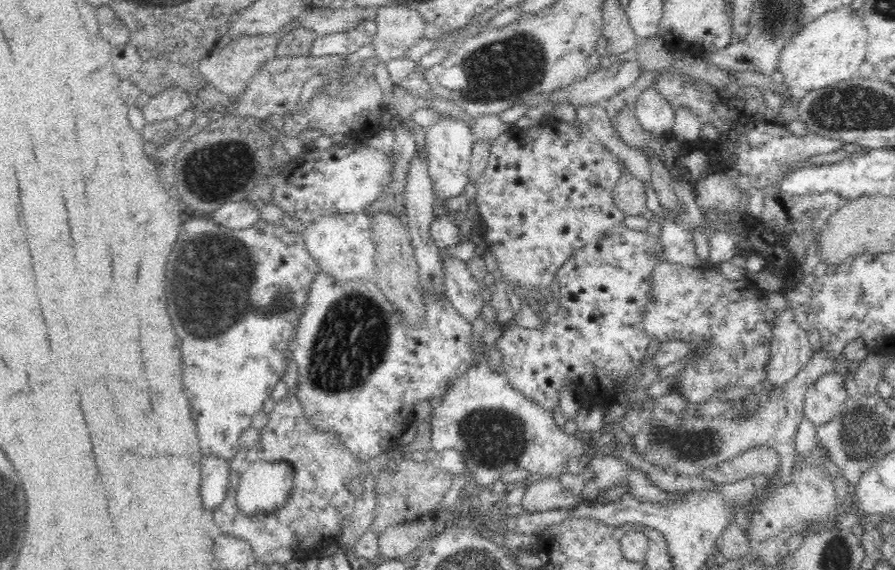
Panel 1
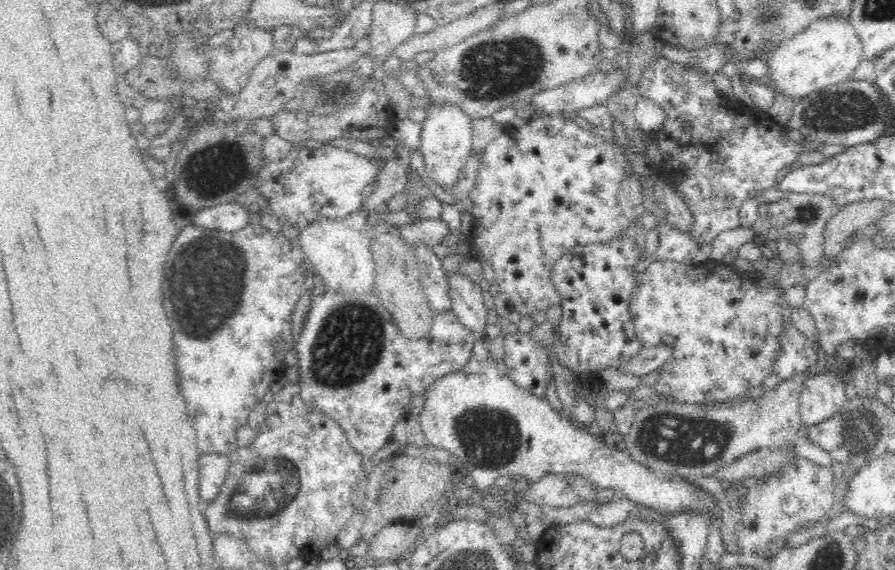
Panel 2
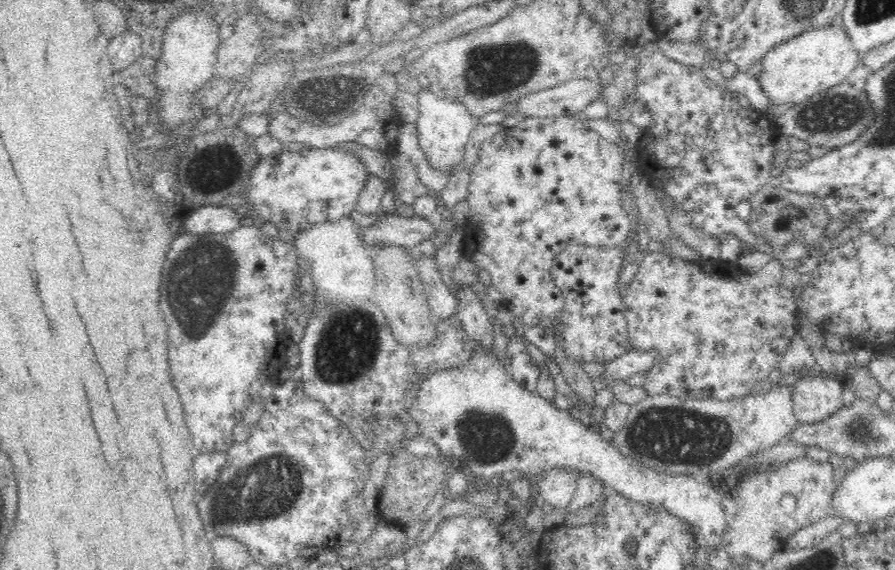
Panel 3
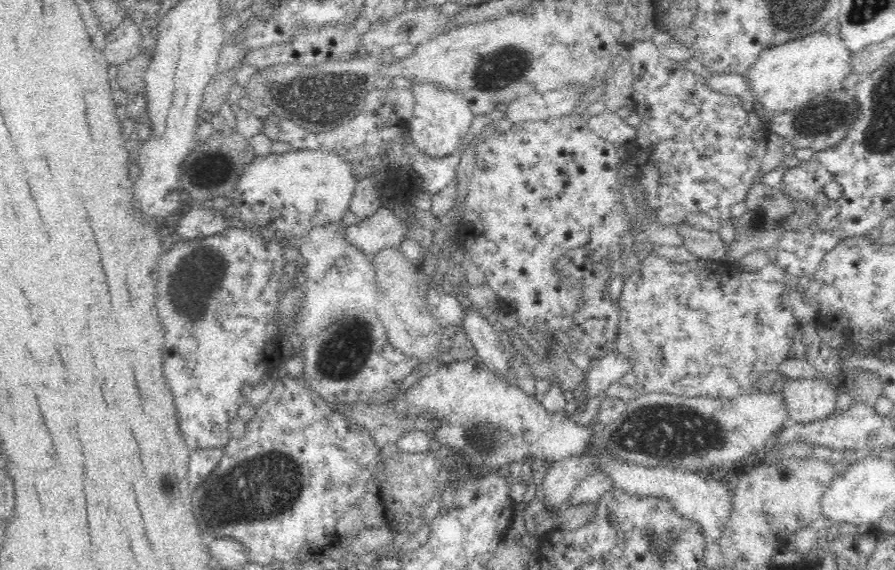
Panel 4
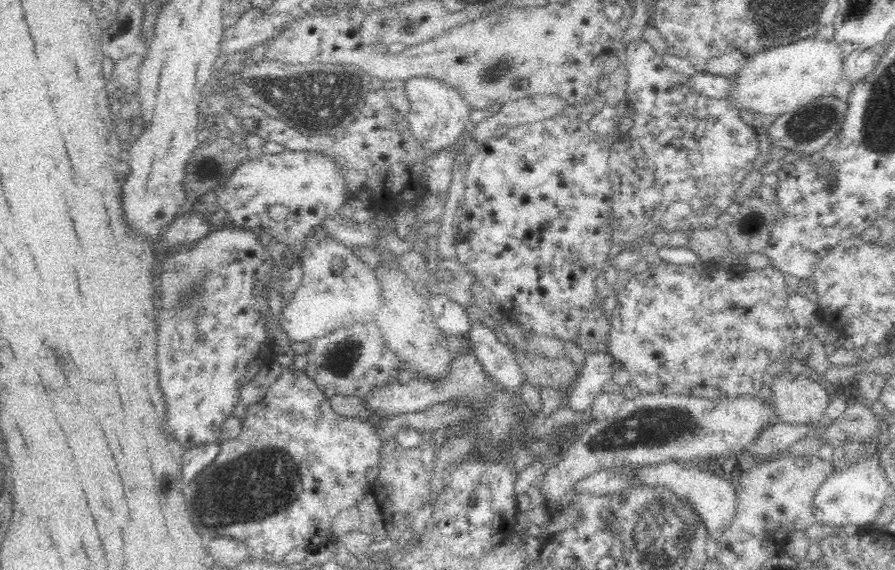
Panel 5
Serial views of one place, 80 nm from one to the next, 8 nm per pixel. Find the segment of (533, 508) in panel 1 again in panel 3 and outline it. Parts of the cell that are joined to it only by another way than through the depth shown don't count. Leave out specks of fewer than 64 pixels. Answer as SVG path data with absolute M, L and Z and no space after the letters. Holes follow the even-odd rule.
M556 467L543 475L538 483L539 492L536 498L541 498L545 504L565 509L577 489L578 478L581 477L578 471Z

